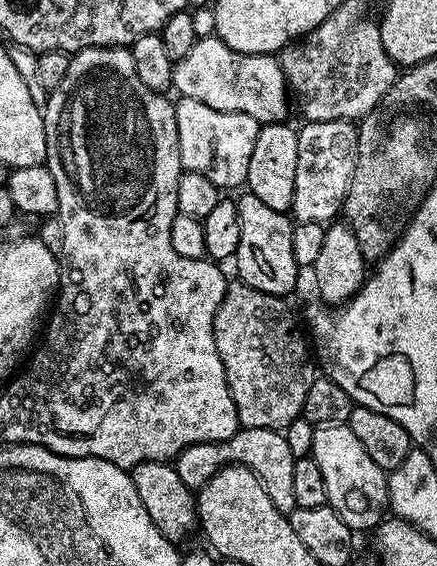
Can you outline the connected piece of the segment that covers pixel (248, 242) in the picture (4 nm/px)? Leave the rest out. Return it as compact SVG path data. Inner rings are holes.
M252 195L240 198L237 206L241 224L239 247L235 258L237 273L241 276L238 278L244 284L264 293L270 293L273 297L288 298L288 293L297 285L297 273L299 273L295 253L292 251L294 222L286 214L271 211L267 203L255 199Z

